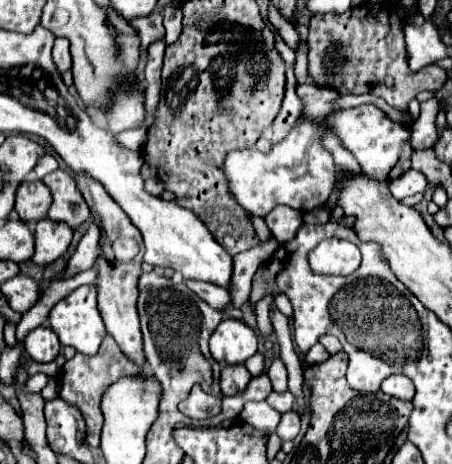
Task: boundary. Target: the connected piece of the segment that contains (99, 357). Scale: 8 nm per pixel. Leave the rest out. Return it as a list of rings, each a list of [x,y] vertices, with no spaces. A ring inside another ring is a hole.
[[[105,336],[99,352],[95,356],[83,356],[83,354],[75,354],[71,360],[67,360],[61,368],[61,390],[59,396],[63,400],[67,400],[67,404],[77,406],[79,412],[85,418],[87,424],[87,444],[97,448],[99,446],[99,432],[103,426],[103,416],[99,410],[99,402],[101,402],[101,394],[105,392],[107,384],[113,384],[117,378],[121,376],[139,376],[141,374],[141,366],[133,364],[117,346],[117,342],[113,340],[113,336]]]

